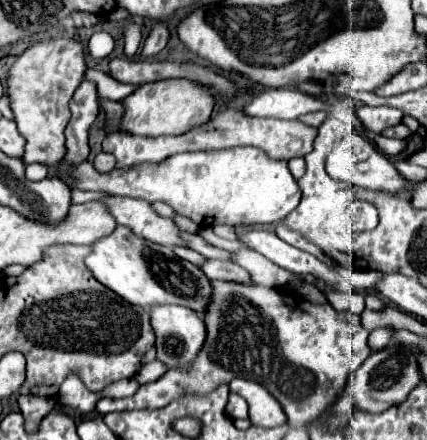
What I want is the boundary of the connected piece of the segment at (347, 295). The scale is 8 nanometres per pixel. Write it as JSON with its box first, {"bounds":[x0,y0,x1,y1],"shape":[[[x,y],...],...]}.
{"bounds":[325,290,363,314],"shape":[[[327,290],[325,292],[327,300],[331,300],[331,306],[335,310],[343,310],[343,312],[355,312],[359,314],[363,310],[363,296],[357,292],[341,292],[341,290]]]}

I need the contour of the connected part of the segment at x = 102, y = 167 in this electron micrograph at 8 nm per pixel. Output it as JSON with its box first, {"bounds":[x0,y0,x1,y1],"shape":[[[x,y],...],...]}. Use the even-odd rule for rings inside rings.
{"bounds":[93,152,115,172],"shape":[[[99,152],[99,154],[95,156],[93,164],[95,164],[95,168],[97,168],[99,172],[111,172],[111,170],[115,168],[115,158],[113,158],[113,154]]]}

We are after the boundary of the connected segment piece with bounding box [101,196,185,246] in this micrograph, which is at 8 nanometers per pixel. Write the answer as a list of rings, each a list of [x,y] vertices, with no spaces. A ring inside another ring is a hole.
[[[109,196],[101,202],[107,204],[107,208],[121,226],[131,228],[137,236],[163,246],[185,246],[181,232],[173,224],[173,220],[159,216],[149,202],[123,196]]]

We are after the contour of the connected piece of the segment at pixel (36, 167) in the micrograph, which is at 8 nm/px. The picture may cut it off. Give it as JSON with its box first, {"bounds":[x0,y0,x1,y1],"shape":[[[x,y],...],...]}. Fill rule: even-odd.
{"bounds":[25,164,50,180],"shape":[[[29,164],[25,169],[25,176],[29,178],[29,180],[43,180],[48,177],[50,173],[50,168],[43,164]]]}

